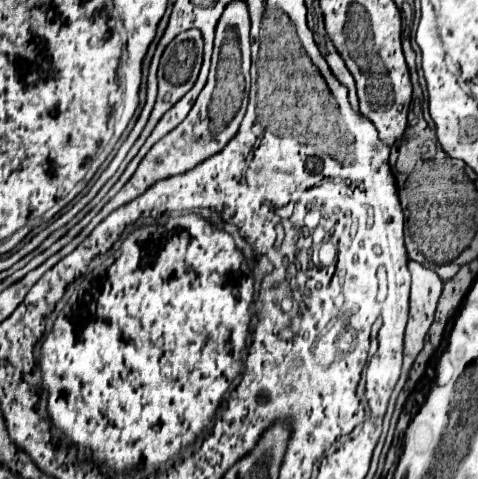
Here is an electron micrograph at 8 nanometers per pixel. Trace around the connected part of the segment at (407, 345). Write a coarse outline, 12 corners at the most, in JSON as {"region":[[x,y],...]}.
{"region":[[408,260],[410,316],[404,332],[404,372],[422,350],[434,320],[442,280]]}

